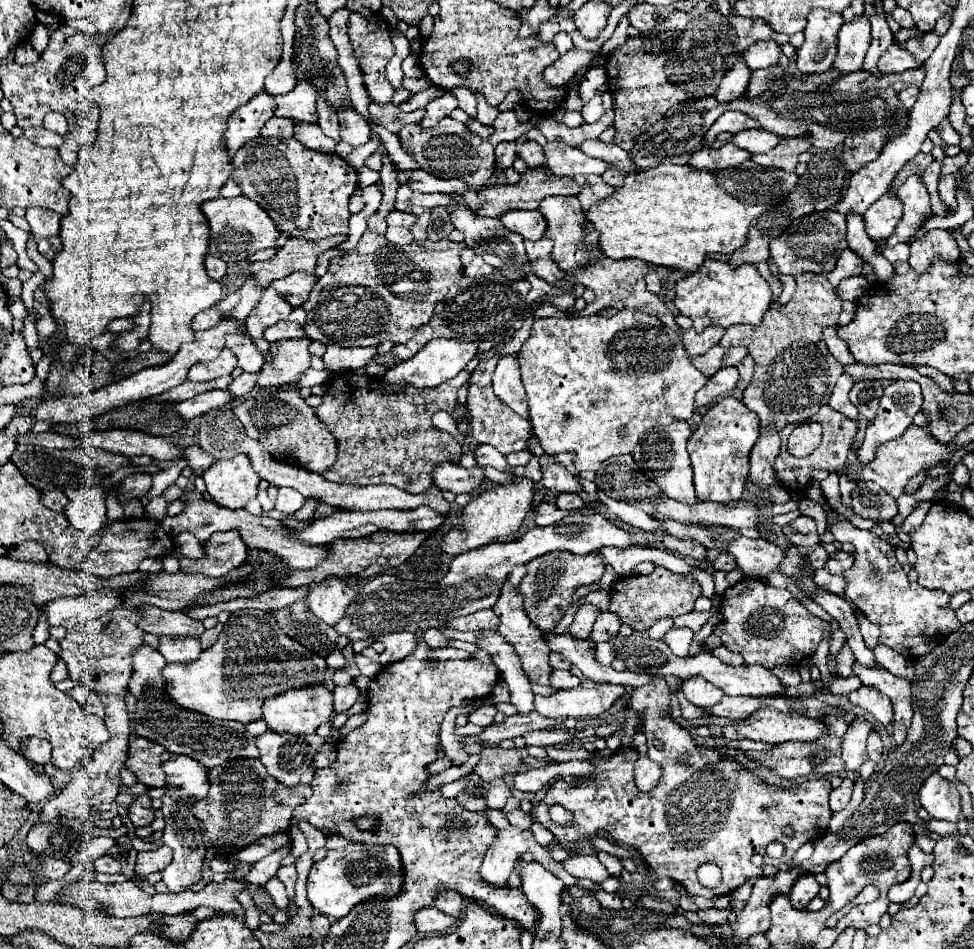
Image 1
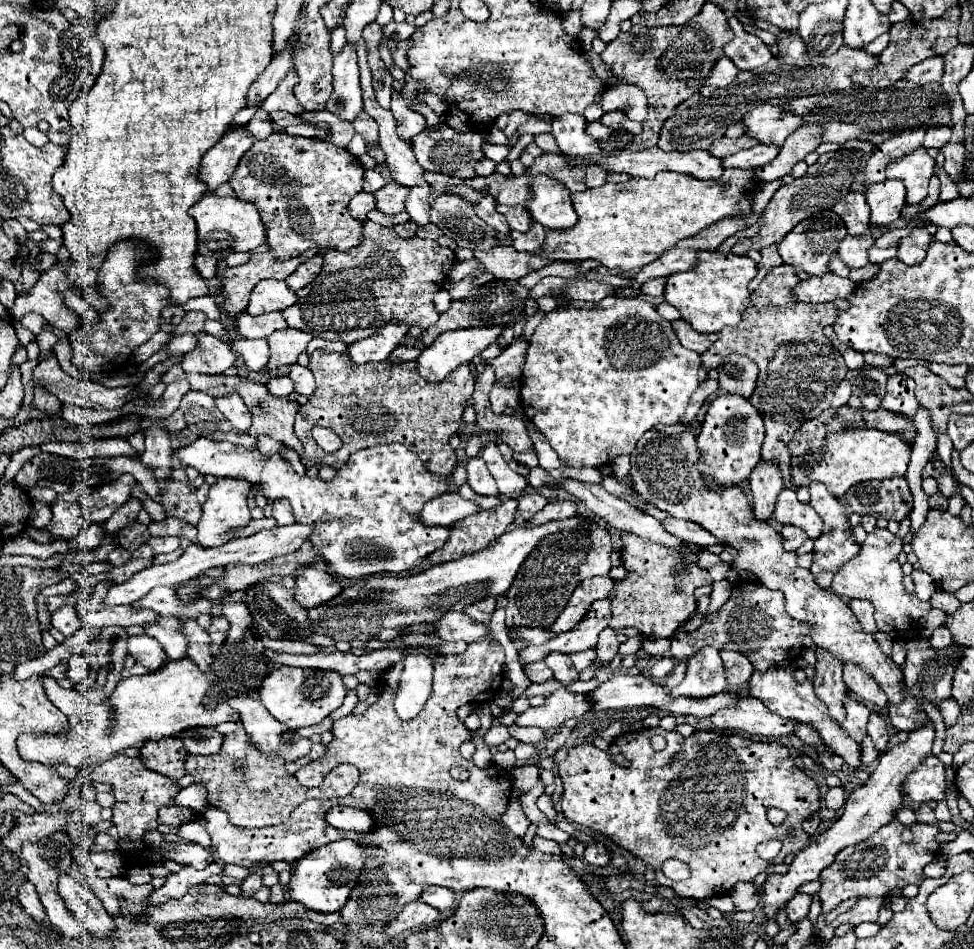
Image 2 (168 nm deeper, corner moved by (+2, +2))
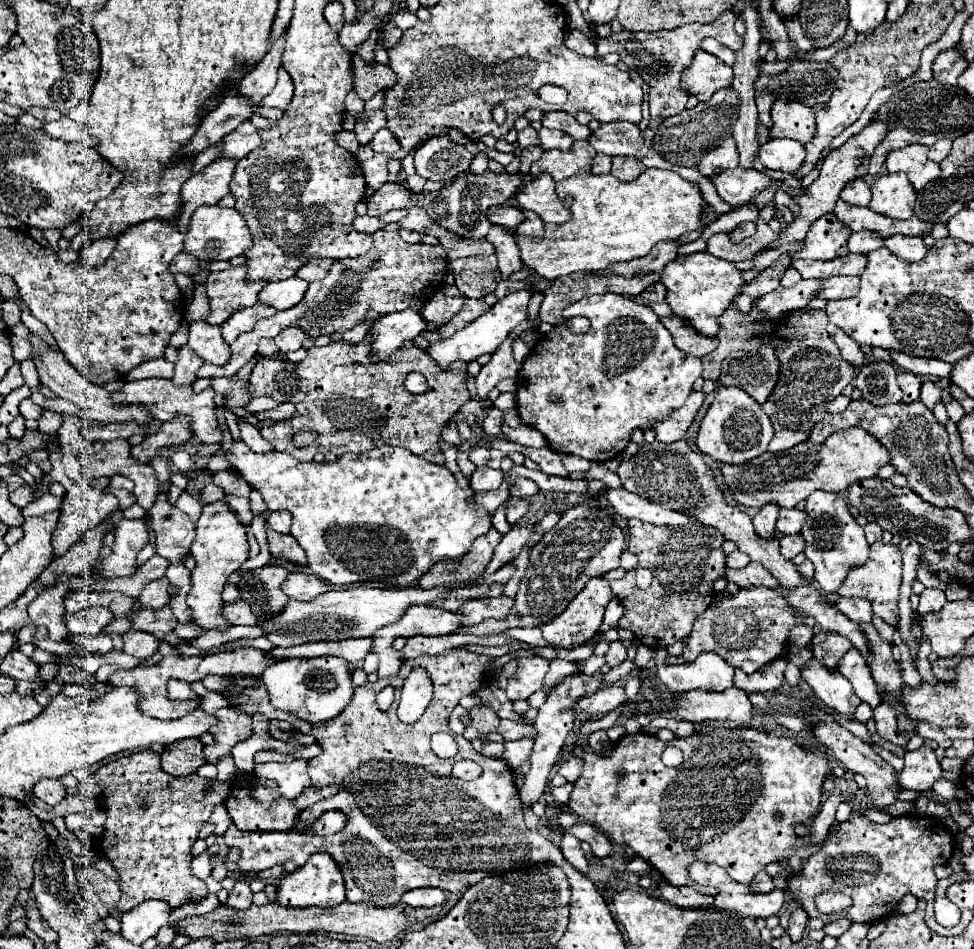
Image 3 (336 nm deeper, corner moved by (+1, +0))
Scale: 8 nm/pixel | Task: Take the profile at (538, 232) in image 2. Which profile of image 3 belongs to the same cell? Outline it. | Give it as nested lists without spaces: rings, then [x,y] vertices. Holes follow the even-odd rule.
[[[524,211],[524,215],[526,215],[526,221],[516,229],[516,233],[518,235],[530,235],[530,237],[542,237],[542,233],[544,233],[542,219],[532,211]]]

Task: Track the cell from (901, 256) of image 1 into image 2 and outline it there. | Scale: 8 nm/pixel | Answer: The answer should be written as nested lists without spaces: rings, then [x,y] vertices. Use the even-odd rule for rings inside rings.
[[[869,263],[869,265],[865,265],[865,267],[861,267],[861,269],[853,269],[851,271],[851,275],[849,275],[849,279],[853,281],[853,283],[863,283],[863,281],[869,281],[869,277],[873,277],[873,273],[877,273],[877,263]]]

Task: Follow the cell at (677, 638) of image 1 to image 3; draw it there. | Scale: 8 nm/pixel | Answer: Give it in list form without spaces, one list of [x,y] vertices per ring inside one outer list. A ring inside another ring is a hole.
[[[746,587],[732,597],[722,597],[716,605],[710,605],[694,623],[692,635],[684,645],[682,659],[694,661],[700,653],[712,651],[726,659],[732,667],[744,673],[754,673],[766,663],[782,657],[788,649],[788,633],[794,625],[802,623],[804,615],[798,615],[786,597],[768,587]]]

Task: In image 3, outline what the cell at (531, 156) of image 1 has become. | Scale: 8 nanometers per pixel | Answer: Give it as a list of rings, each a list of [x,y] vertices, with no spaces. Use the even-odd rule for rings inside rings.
[[[526,147],[526,149],[522,149],[522,153],[520,153],[520,161],[522,161],[520,171],[526,175],[526,173],[530,171],[530,165],[532,165],[536,159],[540,159],[542,153],[544,153],[542,147]]]

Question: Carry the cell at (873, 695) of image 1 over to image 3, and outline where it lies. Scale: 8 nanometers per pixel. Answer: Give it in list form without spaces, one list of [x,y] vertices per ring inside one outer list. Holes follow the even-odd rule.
[[[850,647],[850,651],[846,651],[846,655],[838,661],[838,671],[852,683],[856,695],[868,703],[872,709],[880,705],[882,697],[876,691],[876,683],[870,675],[870,669],[866,665],[866,661],[862,659],[862,655],[858,655],[858,651],[854,651],[854,647]]]

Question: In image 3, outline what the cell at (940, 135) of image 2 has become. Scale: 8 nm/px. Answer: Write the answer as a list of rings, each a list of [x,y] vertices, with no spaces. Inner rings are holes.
[[[942,139],[942,141],[938,141],[936,145],[932,145],[932,147],[928,149],[928,157],[930,157],[934,163],[942,163],[942,161],[948,157],[950,149],[952,149],[952,141],[950,141],[950,139]]]

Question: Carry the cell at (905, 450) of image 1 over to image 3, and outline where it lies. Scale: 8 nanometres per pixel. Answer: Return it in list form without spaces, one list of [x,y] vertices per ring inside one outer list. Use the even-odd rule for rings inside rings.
[[[850,427],[846,431],[838,431],[832,437],[828,437],[824,443],[812,443],[804,441],[792,447],[790,451],[772,453],[766,451],[758,455],[756,459],[750,459],[750,463],[740,465],[728,465],[718,463],[722,471],[724,485],[732,491],[734,501],[746,509],[760,509],[768,503],[774,503],[778,507],[796,507],[796,503],[808,499],[812,491],[834,491],[842,493],[848,489],[850,483],[866,477],[876,477],[878,469],[888,465],[890,455],[888,451],[872,439],[870,433],[866,433],[862,427]]]

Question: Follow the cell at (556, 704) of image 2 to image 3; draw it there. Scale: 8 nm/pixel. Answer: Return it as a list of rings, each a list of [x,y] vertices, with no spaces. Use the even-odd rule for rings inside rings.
[[[608,685],[608,687],[602,687],[600,691],[596,691],[594,695],[588,695],[588,697],[582,697],[576,707],[574,707],[574,713],[580,713],[580,711],[586,711],[586,713],[592,713],[592,715],[598,715],[598,713],[608,713],[608,711],[614,711],[616,707],[628,703],[628,697],[624,693],[624,687],[616,687],[616,685]]]

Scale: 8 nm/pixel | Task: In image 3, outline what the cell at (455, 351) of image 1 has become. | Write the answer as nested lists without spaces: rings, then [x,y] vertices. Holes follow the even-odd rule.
[[[516,291],[512,295],[506,295],[504,299],[496,301],[496,305],[480,315],[476,321],[472,321],[468,327],[464,327],[462,331],[454,333],[452,337],[448,339],[442,339],[442,341],[436,341],[436,343],[430,343],[428,347],[428,353],[430,357],[440,365],[440,367],[448,367],[452,361],[474,361],[476,357],[484,355],[484,353],[494,353],[498,349],[498,345],[508,337],[508,333],[522,321],[528,319],[528,303],[530,303],[530,297],[532,297],[532,291]]]

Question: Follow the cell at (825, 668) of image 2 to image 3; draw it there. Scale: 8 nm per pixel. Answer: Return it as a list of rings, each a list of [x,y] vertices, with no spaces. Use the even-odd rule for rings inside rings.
[[[816,631],[812,639],[812,653],[818,661],[828,665],[830,669],[836,669],[838,659],[852,647],[848,639],[842,639],[842,635],[834,635],[830,631]]]

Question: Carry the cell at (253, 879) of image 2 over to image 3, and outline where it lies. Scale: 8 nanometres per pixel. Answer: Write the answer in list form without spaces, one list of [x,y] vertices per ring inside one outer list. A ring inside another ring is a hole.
[[[236,881],[234,889],[228,895],[226,905],[232,909],[248,909],[252,905],[252,891],[246,881]]]

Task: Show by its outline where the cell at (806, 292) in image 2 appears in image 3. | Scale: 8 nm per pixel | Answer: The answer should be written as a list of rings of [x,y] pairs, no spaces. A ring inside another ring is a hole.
[[[800,281],[792,287],[778,287],[772,293],[766,293],[754,299],[754,307],[770,317],[780,317],[786,311],[796,311],[808,305],[808,301],[820,289],[820,281]]]

